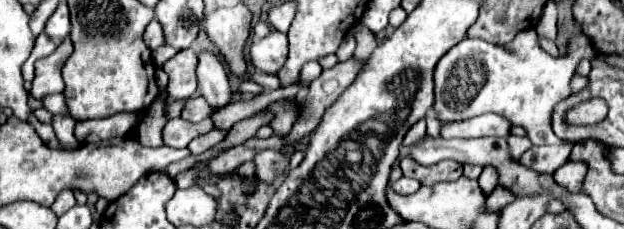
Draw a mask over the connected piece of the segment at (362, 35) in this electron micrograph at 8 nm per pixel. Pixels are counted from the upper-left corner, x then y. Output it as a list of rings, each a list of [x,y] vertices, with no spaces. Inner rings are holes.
[[[357,23],[349,33],[354,35],[357,41],[357,49],[355,49],[355,57],[357,59],[367,59],[373,49],[377,47],[377,39],[375,35],[367,28],[363,27],[363,23]]]

